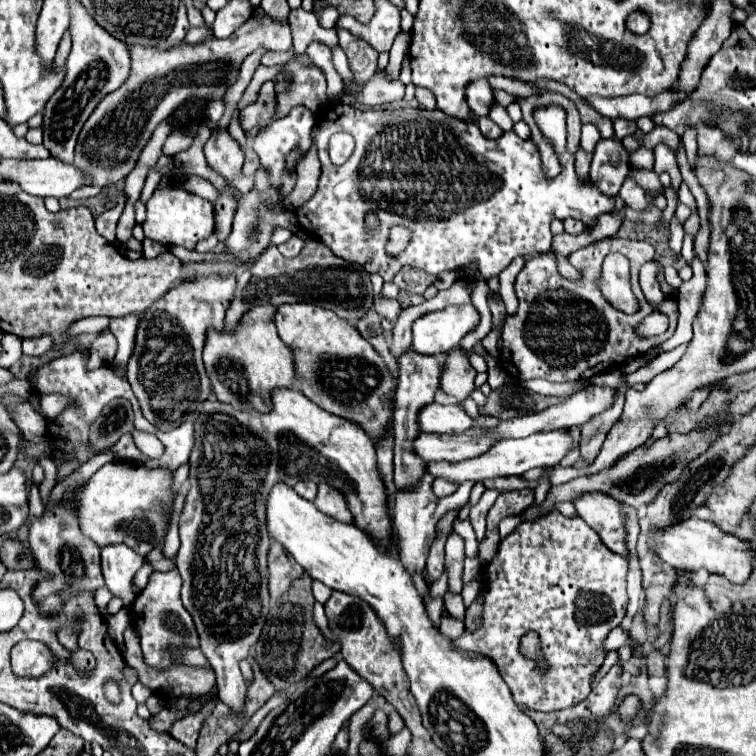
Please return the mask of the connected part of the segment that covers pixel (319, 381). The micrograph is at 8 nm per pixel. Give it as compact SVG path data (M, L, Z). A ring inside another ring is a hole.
M282 304L276 310L274 324L278 328L278 336L282 338L288 348L292 348L294 356L294 376L296 376L296 388L310 398L314 404L324 408L330 414L344 416L348 420L354 420L360 424L374 440L384 434L388 420L392 418L392 396L394 396L394 380L388 374L386 364L376 354L376 350L366 342L360 332L348 324L346 320L340 320L336 314L316 306L316 304ZM370 410L370 416L364 412Z

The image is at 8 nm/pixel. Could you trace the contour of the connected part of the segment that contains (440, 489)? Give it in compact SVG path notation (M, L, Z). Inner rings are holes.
M434 480L432 482L432 490L438 498L449 496L456 490L456 484L450 484L448 480Z

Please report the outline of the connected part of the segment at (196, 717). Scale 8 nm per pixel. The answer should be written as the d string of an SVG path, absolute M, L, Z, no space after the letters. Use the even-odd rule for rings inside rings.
M216 692L216 695L212 696L212 700L204 704L204 708L202 708L200 712L192 712L192 714L180 718L180 720L172 726L170 734L172 734L176 740L184 742L186 746L194 748L194 746L196 746L196 740L198 740L198 732L200 732L200 728L202 728L202 724L204 724L204 718L212 712L212 708L214 708L218 702L220 702L220 700L218 700L218 692Z

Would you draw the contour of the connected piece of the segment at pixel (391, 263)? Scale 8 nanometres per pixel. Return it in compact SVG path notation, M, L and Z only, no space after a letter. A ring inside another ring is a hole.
M330 102L318 114L316 126L312 130L322 162L322 174L314 196L296 210L298 226L302 232L310 232L310 236L324 242L336 256L350 262L360 262L368 272L380 274L386 282L390 282L394 274L406 264L428 274L440 274L444 270L456 270L472 260L478 262L478 270L486 280L498 276L514 256L550 250L550 222L554 218L564 220L572 216L582 220L586 226L592 226L600 214L612 212L614 208L614 198L604 196L588 182L588 178L584 184L578 182L574 158L566 152L564 110L556 104L542 106L534 110L534 120L548 142L552 142L562 162L562 172L552 180L544 180L540 154L534 142L518 138L512 130L504 132L496 140L490 140L482 136L480 128L474 122L456 120L438 108L432 112L410 106L398 110L360 110L350 104ZM336 132L348 132L356 140L352 156L342 166L330 164L326 152L328 140ZM366 212L378 214L382 224L378 232L364 232ZM394 226L402 226L412 232L406 250L398 256L390 256L384 250L390 228Z

